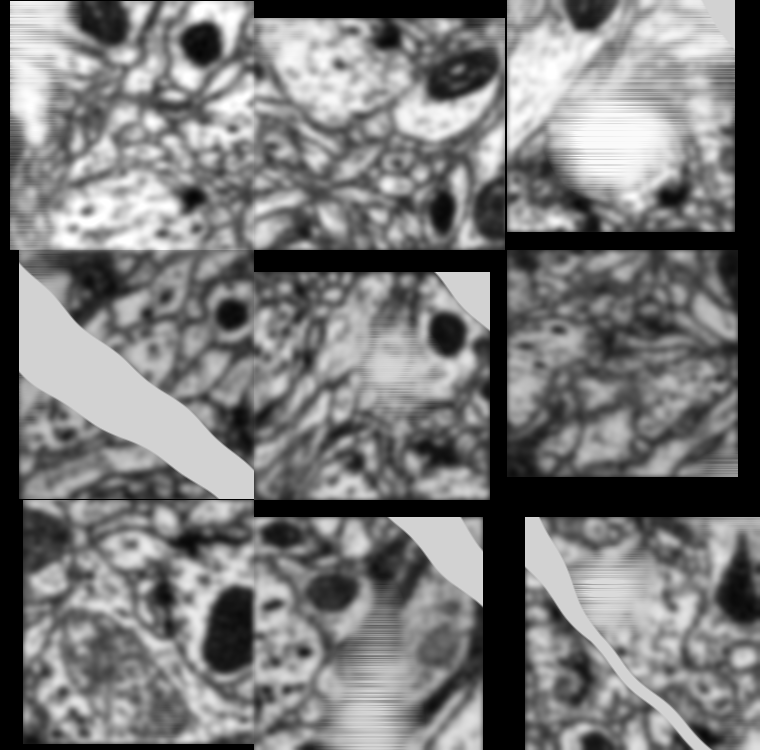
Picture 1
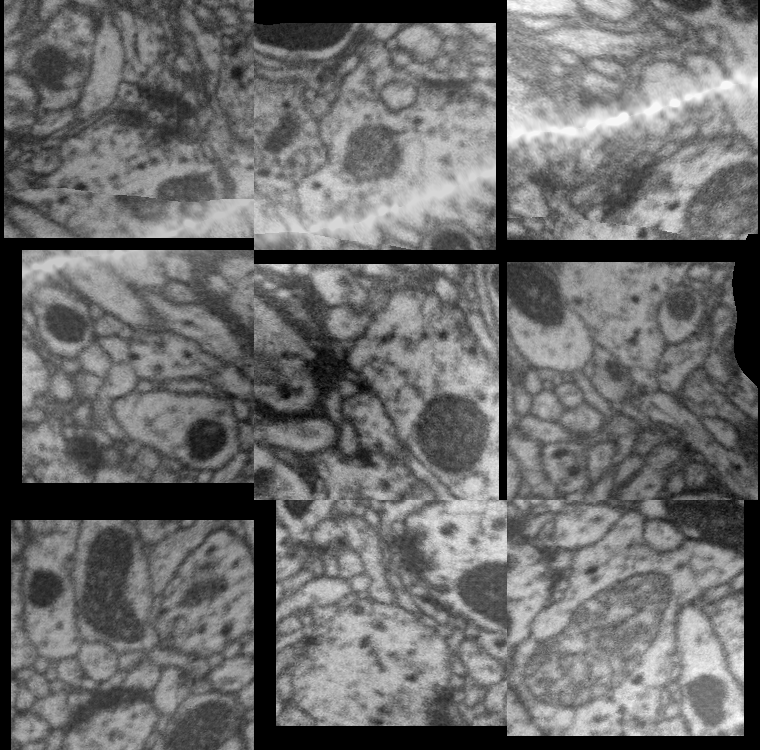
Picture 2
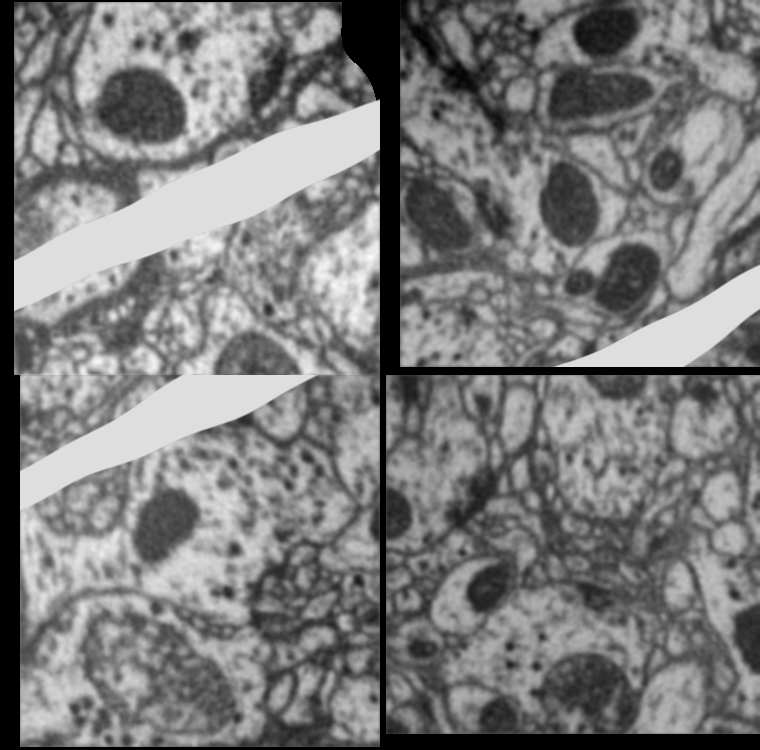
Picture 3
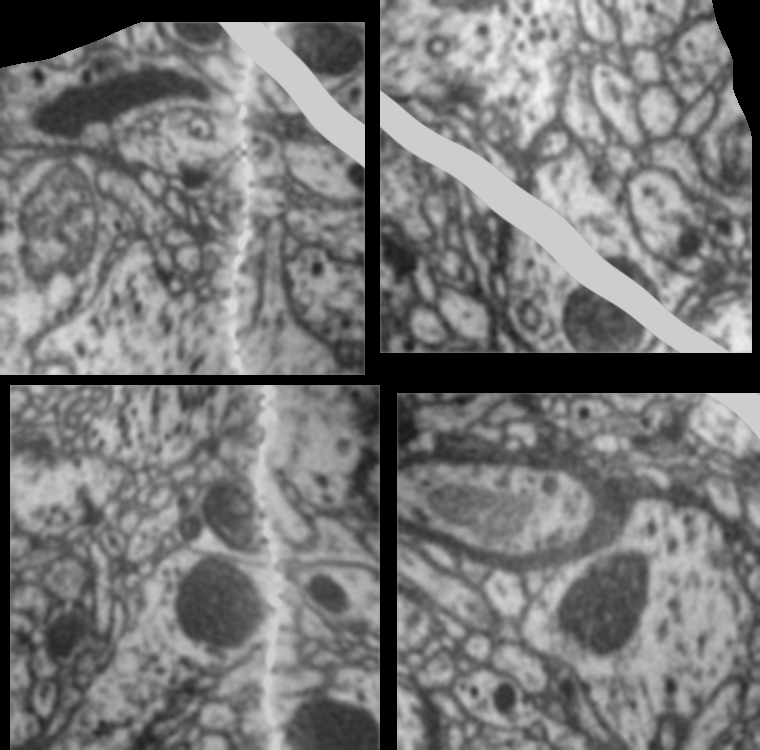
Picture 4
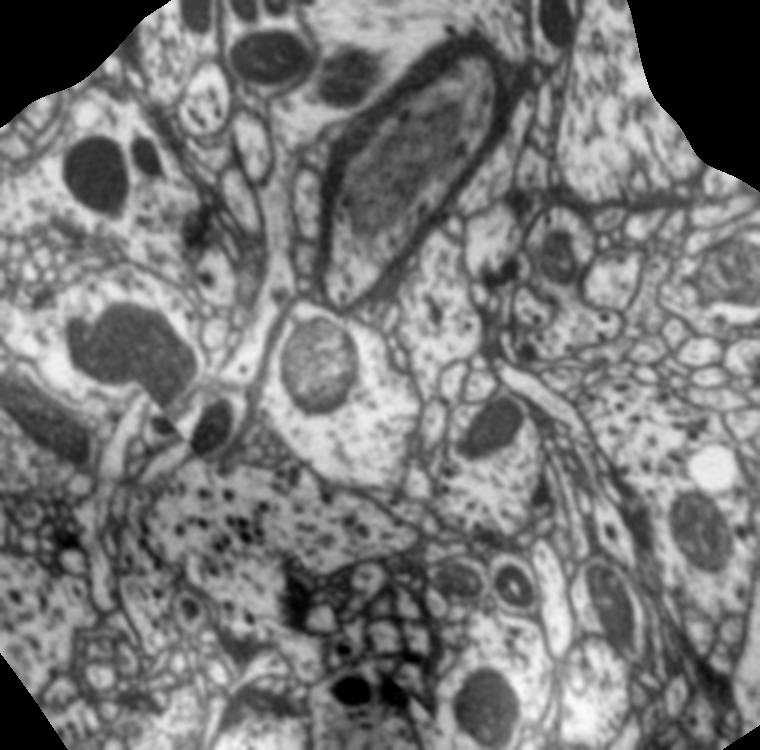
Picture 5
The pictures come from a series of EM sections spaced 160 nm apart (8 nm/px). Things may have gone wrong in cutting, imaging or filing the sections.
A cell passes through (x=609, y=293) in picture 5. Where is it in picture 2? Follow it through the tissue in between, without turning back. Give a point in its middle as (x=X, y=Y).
(x=423, y=42)

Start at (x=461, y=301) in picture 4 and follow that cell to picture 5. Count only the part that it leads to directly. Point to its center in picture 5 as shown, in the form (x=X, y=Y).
(x=450, y=383)

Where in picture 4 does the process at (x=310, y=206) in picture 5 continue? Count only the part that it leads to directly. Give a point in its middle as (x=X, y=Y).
(x=504, y=589)

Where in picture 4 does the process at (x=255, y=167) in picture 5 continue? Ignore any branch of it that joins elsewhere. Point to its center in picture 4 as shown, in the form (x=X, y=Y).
(x=529, y=671)

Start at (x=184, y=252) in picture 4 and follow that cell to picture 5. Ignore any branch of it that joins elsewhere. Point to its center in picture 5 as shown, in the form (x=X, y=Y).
(x=383, y=632)

